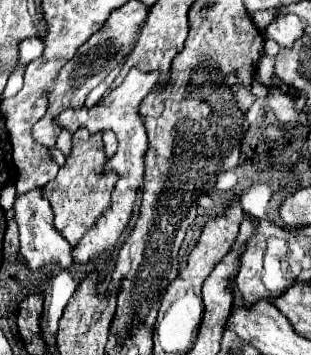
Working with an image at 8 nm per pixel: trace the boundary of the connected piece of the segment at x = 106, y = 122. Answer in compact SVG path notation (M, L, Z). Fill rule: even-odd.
M133 67L129 71L129 75L125 77L125 81L119 87L115 87L107 97L103 97L97 105L93 105L89 109L85 105L79 109L67 109L55 119L55 125L61 129L67 129L69 133L75 133L79 127L85 127L89 133L99 133L101 129L111 129L111 131L115 131L115 135L119 139L119 153L115 153L115 157L109 159L105 169L103 169L105 173L119 173L117 175L119 181L117 181L117 187L113 191L113 197L111 197L111 205L103 213L103 217L95 223L95 229L83 239L83 243L79 243L73 249L75 269L83 275L89 275L93 271L105 273L113 265L111 255L115 251L115 245L117 245L119 237L123 235L123 231L125 231L125 227L133 215L133 205L135 205L135 199L141 191L143 177L145 177L145 153L149 149L147 133L143 129L143 123L137 119L139 117L137 111L139 111L139 103L157 85L157 81L159 81L157 71L143 73Z

